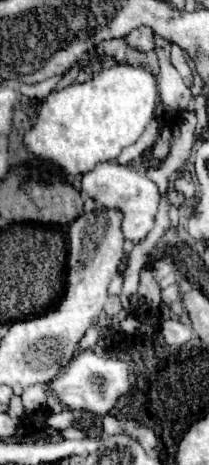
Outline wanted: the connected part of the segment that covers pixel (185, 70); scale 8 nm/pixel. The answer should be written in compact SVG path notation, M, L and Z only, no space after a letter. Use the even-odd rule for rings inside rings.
M173 44L173 46L171 46L171 62L173 62L173 66L181 72L181 76L183 76L183 78L185 78L185 82L187 82L187 86L191 86L191 84L193 84L191 68L189 68L189 64L187 64L185 56L183 56L183 50L181 50L177 44Z

